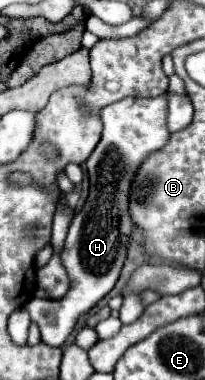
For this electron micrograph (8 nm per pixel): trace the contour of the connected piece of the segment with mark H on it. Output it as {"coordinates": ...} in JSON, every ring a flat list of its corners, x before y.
{"coordinates":[[165,96,125,98,103,108,101,118,101,142,85,162,91,182,89,198,83,210,73,216,65,246,61,250,61,264,69,274,69,290,59,300,35,298,25,304,31,322,39,326,41,340,49,346,63,346,67,336,73,332,79,316,89,312,115,286,127,256,127,232,133,230,133,222,127,212,131,180,149,152,163,148,169,138]]}

